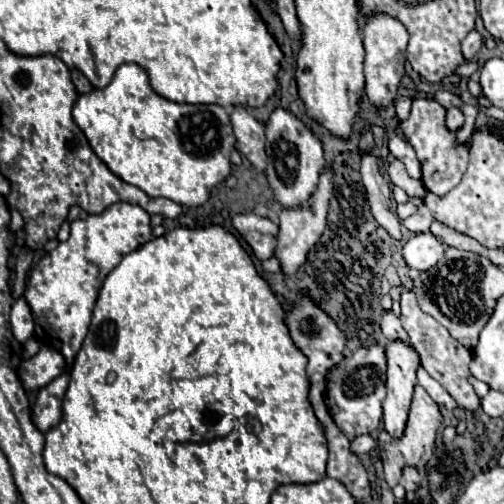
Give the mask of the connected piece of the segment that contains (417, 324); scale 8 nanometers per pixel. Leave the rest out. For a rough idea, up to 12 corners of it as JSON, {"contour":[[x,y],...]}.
{"contour":[[401,292],[401,324],[421,366],[475,414],[471,352]]}

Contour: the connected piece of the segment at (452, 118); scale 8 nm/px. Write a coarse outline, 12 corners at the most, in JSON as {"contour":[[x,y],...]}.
{"contour":[[459,108],[447,110],[445,124],[449,130],[461,128],[465,118]]}

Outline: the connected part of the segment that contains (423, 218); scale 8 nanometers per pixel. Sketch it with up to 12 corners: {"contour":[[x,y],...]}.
{"contour":[[425,204],[403,220],[403,226],[415,234],[429,232],[433,216]]}

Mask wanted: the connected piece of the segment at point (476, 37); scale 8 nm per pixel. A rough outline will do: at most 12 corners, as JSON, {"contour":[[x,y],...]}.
{"contour":[[471,30],[463,40],[463,56],[471,60],[483,46],[483,36]]}

